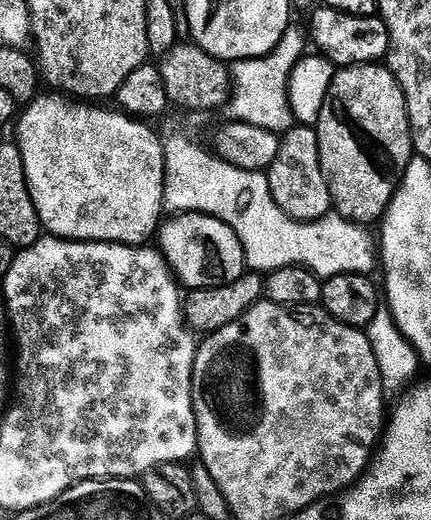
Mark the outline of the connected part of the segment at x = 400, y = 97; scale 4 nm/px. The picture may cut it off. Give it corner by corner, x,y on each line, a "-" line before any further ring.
369,63
341,68
332,79
316,134
322,175
328,184
335,212
351,222
379,222
387,213
388,204
399,189
404,172
414,156
406,95
387,64

